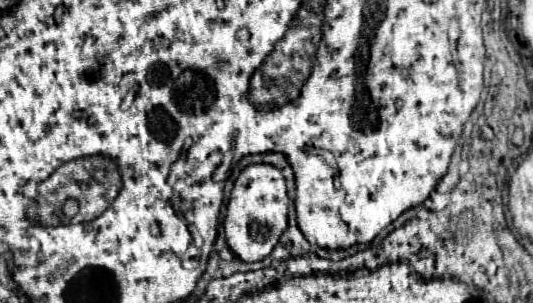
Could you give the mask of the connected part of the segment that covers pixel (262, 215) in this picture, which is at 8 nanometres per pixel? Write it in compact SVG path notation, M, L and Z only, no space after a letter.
M270 164L248 166L234 182L226 208L224 230L230 250L244 262L264 260L288 226L288 194L282 172Z

